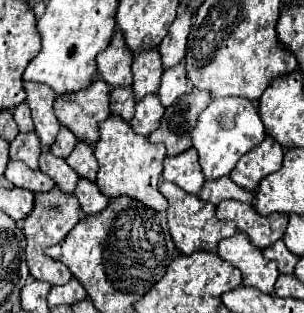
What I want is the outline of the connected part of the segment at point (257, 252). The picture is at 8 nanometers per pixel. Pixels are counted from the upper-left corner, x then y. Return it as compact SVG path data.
M237 231L233 237L223 239L217 247L217 253L243 273L245 285L251 285L263 293L273 293L273 285L279 277L277 263L265 259L261 249L251 245L245 233Z

